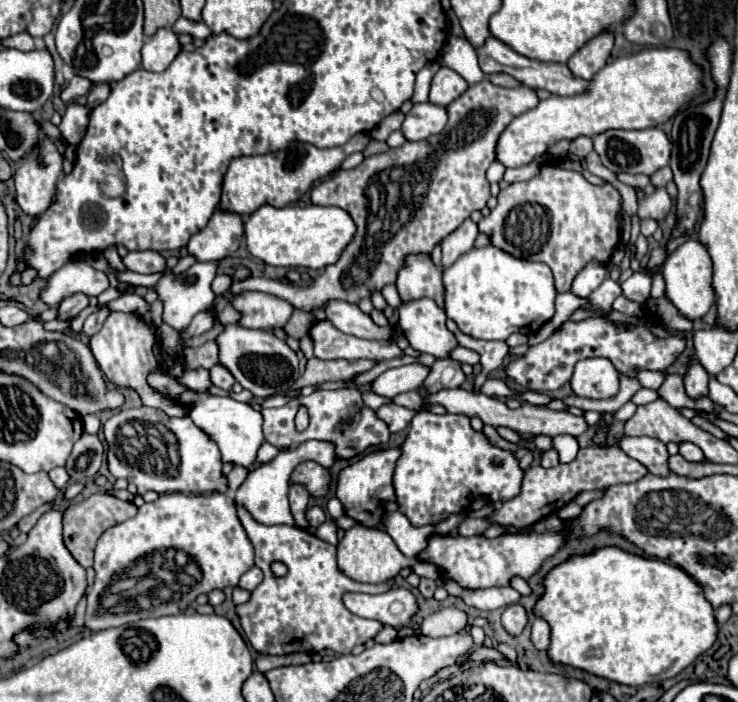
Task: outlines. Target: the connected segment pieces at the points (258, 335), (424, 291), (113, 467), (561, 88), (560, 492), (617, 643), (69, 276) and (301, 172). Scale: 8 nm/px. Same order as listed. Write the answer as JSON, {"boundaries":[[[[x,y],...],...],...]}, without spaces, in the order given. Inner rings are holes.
{"boundaries":[[[[226,324],[216,338],[216,344],[218,344],[218,364],[228,368],[228,372],[236,378],[236,382],[258,398],[284,394],[286,386],[294,384],[300,378],[296,352],[292,352],[270,330],[248,330],[238,324]]],[[[418,252],[404,258],[404,268],[400,268],[396,278],[396,288],[402,304],[432,298],[440,308],[444,308],[444,284],[442,270],[432,262],[430,254]]],[[[148,406],[128,408],[104,422],[104,436],[108,442],[110,474],[134,482],[140,496],[148,490],[158,494],[228,492],[228,480],[222,474],[222,456],[216,442],[190,418],[172,418]]],[[[494,36],[486,40],[486,44],[482,48],[478,48],[478,60],[480,60],[480,68],[484,74],[494,74],[494,72],[506,72],[510,76],[514,76],[516,80],[520,80],[522,84],[530,86],[530,88],[544,88],[552,94],[560,94],[560,96],[576,96],[580,92],[588,90],[586,80],[580,80],[576,76],[572,76],[572,72],[568,70],[566,64],[544,64],[538,60],[530,60],[526,56],[520,56],[518,52],[514,52],[512,48],[508,48],[504,42],[496,40]]],[[[618,444],[612,446],[586,446],[580,448],[576,458],[568,464],[558,464],[554,468],[542,468],[542,466],[532,466],[526,470],[524,482],[522,482],[522,492],[504,502],[498,512],[492,514],[490,522],[492,524],[512,524],[514,528],[526,528],[542,518],[558,512],[564,508],[568,502],[572,502],[580,492],[584,490],[596,490],[596,488],[608,488],[614,484],[622,482],[636,482],[648,474],[646,466],[640,464],[638,460],[630,458]]],[[[604,546],[588,554],[570,556],[566,562],[554,566],[542,584],[544,594],[534,604],[534,614],[550,626],[548,658],[556,664],[580,668],[618,684],[644,686],[674,678],[704,654],[718,634],[714,608],[704,598],[702,588],[682,568],[658,558],[624,552],[618,546]]],[[[68,262],[64,268],[56,270],[46,288],[40,292],[40,300],[48,306],[58,306],[64,298],[84,292],[88,296],[98,296],[110,286],[108,276],[86,262]]],[[[356,134],[344,146],[338,148],[316,148],[314,144],[290,144],[280,152],[234,158],[224,176],[226,184],[222,184],[220,208],[236,212],[240,216],[250,216],[262,204],[272,204],[276,208],[288,206],[288,202],[296,202],[302,194],[306,194],[316,180],[326,178],[336,170],[340,170],[342,160],[354,152],[362,152],[368,146],[368,142],[370,142],[368,134]]]]}

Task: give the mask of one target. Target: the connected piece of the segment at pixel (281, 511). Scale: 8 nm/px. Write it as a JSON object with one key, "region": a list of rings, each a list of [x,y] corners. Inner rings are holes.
{"region":[[[310,440],[310,442],[304,442],[300,448],[296,450],[290,450],[290,452],[280,452],[276,454],[270,462],[266,464],[260,464],[256,468],[252,468],[246,476],[246,480],[240,484],[240,488],[236,490],[236,504],[246,508],[252,518],[260,524],[266,524],[266,526],[274,526],[274,524],[294,524],[292,520],[292,512],[288,508],[288,482],[290,482],[290,474],[292,470],[300,464],[300,462],[306,462],[306,460],[316,460],[318,464],[330,468],[332,462],[336,460],[334,456],[334,446],[328,444],[328,442],[318,442],[318,440]]]}

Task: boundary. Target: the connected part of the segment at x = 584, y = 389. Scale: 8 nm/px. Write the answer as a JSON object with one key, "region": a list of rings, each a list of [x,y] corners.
{"region":[[[586,358],[576,364],[570,384],[576,396],[592,400],[612,398],[618,394],[618,372],[610,360]]]}

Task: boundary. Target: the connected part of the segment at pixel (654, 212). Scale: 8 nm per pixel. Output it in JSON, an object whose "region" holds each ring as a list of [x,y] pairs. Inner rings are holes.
{"region":[[[636,188],[636,194],[638,194],[637,215],[641,220],[651,218],[660,222],[670,212],[672,198],[668,196],[665,188],[656,188],[650,195],[644,194],[642,188]]]}

